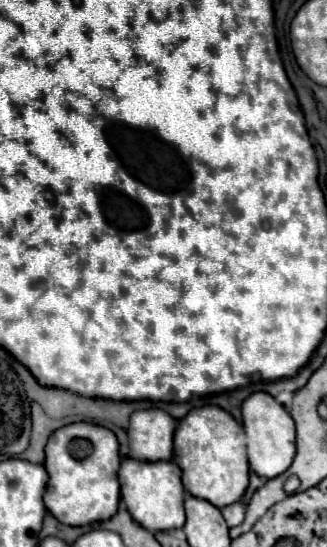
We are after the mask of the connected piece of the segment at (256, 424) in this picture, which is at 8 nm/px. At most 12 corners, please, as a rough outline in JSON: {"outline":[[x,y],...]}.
{"outline":[[268,393],[242,403],[250,469],[274,479],[296,457],[290,413]]}

